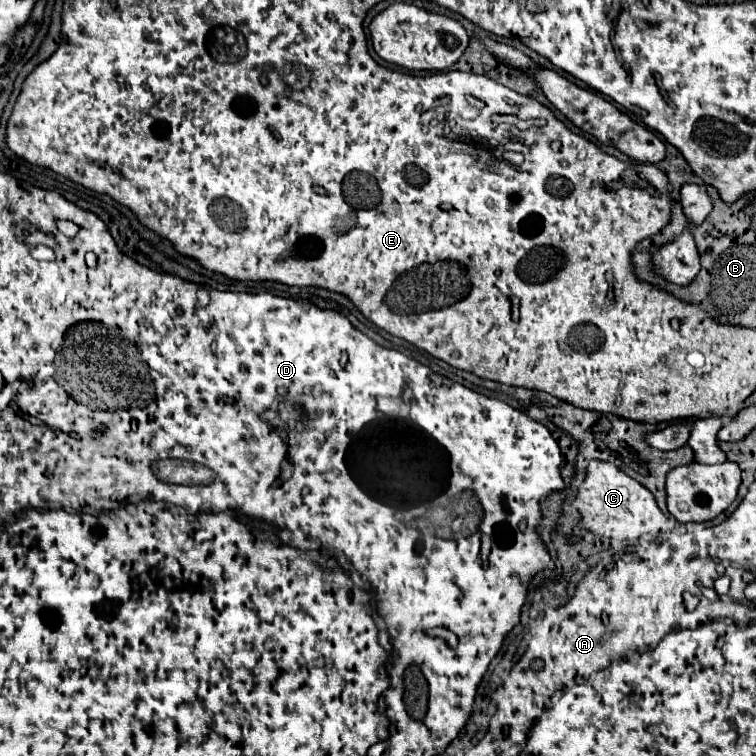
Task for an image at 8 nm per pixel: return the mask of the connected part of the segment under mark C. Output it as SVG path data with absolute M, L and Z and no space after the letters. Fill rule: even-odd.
M598 459L590 461L580 489L582 493L576 503L576 509L582 515L582 523L586 531L594 535L618 537L636 543L644 535L652 535L652 537L660 535L662 527L666 525L666 517L660 511L654 495L642 483L638 483L628 473L624 473L622 469L618 469L608 461L598 461ZM606 523L616 523L616 525L606 525Z

